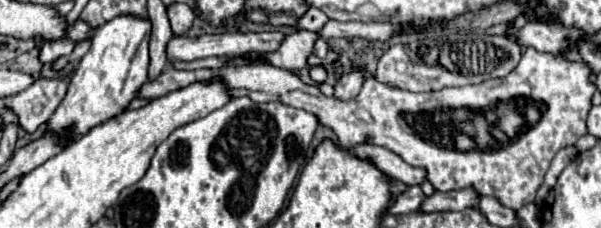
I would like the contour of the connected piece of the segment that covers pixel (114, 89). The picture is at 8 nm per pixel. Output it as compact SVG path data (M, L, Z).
M118 16L102 24L92 38L88 54L80 60L76 74L70 80L66 98L46 122L46 132L70 132L70 140L62 140L62 146L68 146L94 126L122 114L148 78L148 42L150 20Z

